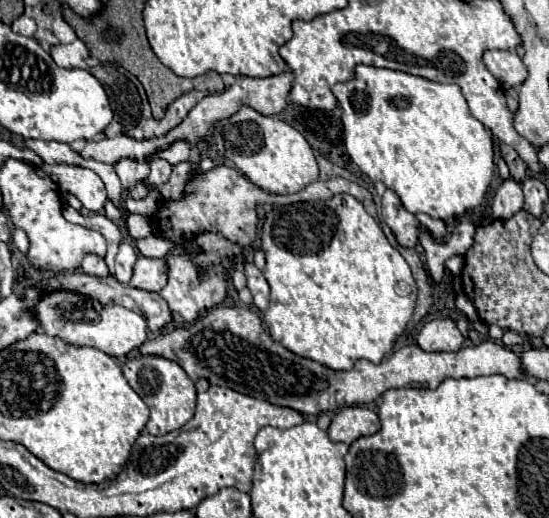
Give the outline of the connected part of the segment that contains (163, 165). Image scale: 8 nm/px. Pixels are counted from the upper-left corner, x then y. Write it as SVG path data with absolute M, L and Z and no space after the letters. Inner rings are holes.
M155 157L151 163L149 163L149 167L151 167L151 173L149 173L149 177L143 181L151 191L161 191L161 187L167 183L167 179L169 179L169 175L171 175L171 165L165 161L165 159L159 159L159 157Z

